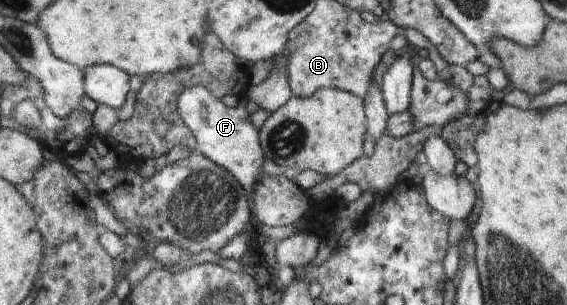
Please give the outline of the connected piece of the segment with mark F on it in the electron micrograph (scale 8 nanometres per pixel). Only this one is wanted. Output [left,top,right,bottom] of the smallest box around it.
[177,86,265,192]

